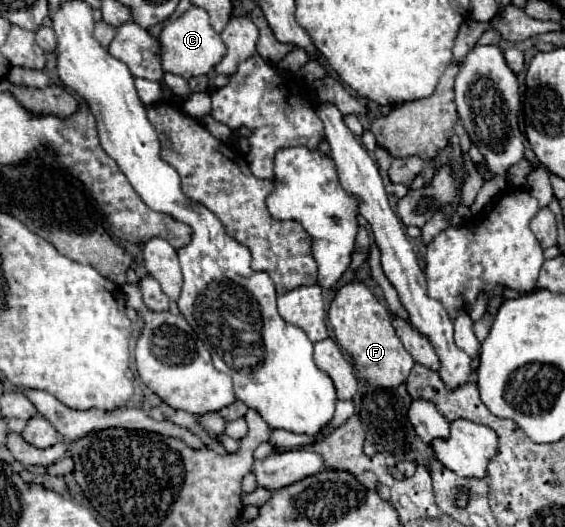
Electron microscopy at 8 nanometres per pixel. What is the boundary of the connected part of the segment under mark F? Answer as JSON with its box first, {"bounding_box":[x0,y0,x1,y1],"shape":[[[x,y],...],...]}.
{"bounding_box":[327,281,415,389],"shape":[[[353,281],[339,287],[329,305],[327,317],[339,347],[343,347],[351,355],[359,377],[363,377],[365,381],[377,387],[387,387],[387,389],[405,383],[415,361],[399,343],[399,337],[395,335],[395,329],[391,327],[389,309],[381,305],[363,283]]]}

